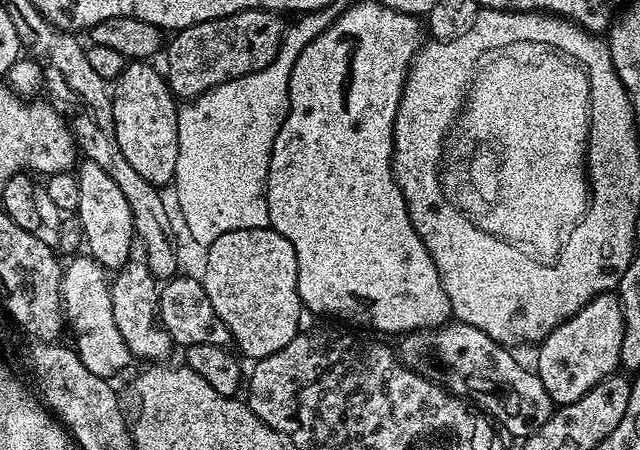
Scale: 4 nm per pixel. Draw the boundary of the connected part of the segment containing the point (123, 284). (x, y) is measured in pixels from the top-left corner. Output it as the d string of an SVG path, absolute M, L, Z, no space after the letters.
M140 258L129 259L111 277L110 285L114 322L131 355L136 358L141 356L144 362L167 361L171 357L168 355L174 351L174 345L170 334L160 323L160 288L147 263Z

